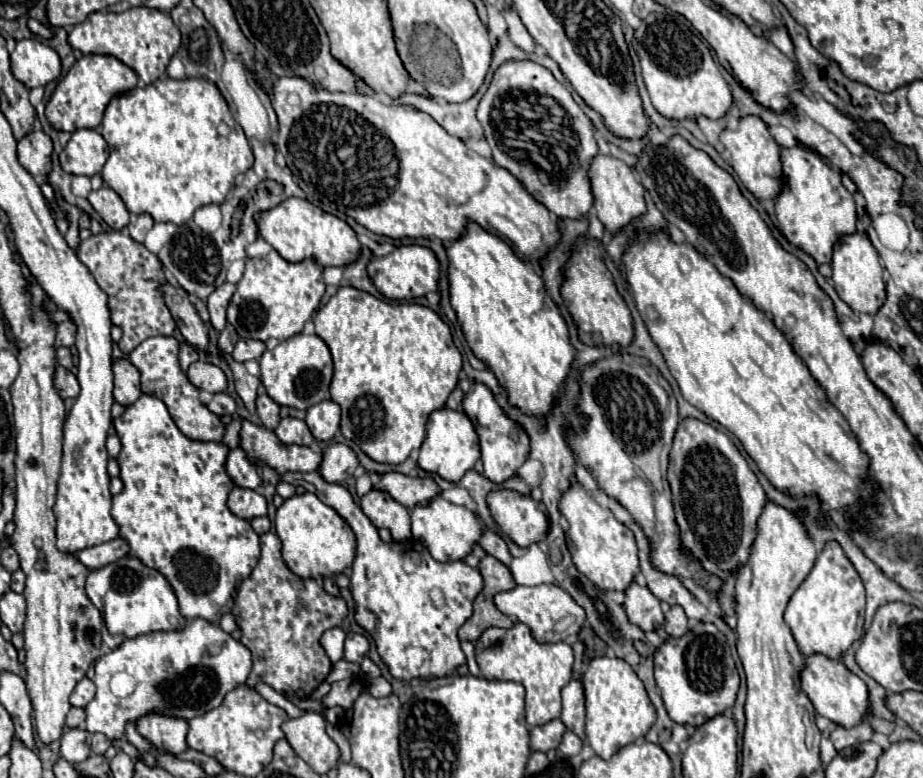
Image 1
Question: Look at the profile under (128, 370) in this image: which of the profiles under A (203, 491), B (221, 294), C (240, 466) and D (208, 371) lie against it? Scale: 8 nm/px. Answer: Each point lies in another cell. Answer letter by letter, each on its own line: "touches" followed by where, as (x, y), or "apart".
A: touches (134, 401)
B: apart
C: apart
D: apart

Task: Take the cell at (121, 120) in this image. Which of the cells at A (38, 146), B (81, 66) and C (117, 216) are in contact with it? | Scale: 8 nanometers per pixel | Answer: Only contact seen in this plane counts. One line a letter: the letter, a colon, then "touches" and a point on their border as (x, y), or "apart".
A: apart
B: touches (110, 100)
C: touches (120, 198)

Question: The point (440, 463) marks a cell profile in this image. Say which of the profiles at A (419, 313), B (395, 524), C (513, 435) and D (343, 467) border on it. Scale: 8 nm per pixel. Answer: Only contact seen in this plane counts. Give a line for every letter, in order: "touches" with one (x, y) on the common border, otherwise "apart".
A: touches (425, 425)
B: apart
C: touches (474, 430)
D: apart

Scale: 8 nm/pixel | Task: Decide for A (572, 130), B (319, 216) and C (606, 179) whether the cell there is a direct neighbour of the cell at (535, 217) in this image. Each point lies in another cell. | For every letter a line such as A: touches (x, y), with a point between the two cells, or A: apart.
A: touches (524, 188)
B: touches (317, 206)
C: apart

